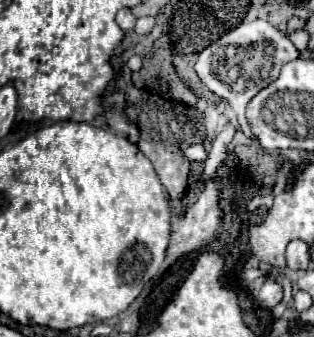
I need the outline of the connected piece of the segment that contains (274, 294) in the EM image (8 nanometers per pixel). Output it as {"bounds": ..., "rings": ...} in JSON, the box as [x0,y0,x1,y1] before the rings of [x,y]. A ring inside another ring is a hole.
{"bounds":[256,278,282,310],"rings":[[[268,278],[268,280],[264,282],[264,286],[260,288],[260,292],[258,292],[256,304],[258,304],[260,308],[270,310],[270,308],[274,308],[280,300],[282,300],[282,286],[280,286],[276,280]]]}

